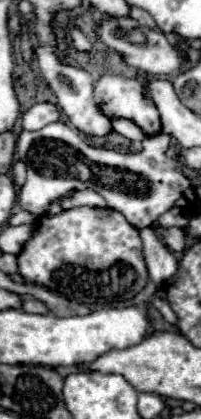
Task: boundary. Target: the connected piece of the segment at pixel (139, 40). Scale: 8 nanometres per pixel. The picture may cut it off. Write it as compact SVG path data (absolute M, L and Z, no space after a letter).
M104 17L98 25L98 37L100 41L110 49L110 51L116 51L118 55L122 55L126 59L128 65L144 71L144 73L150 73L150 75L176 75L178 69L180 69L180 59L178 59L178 53L176 49L166 41L164 33L162 31L156 31L156 29L148 29L148 27L142 27L138 23L134 23L134 19L126 17L126 19L114 19L114 17Z

